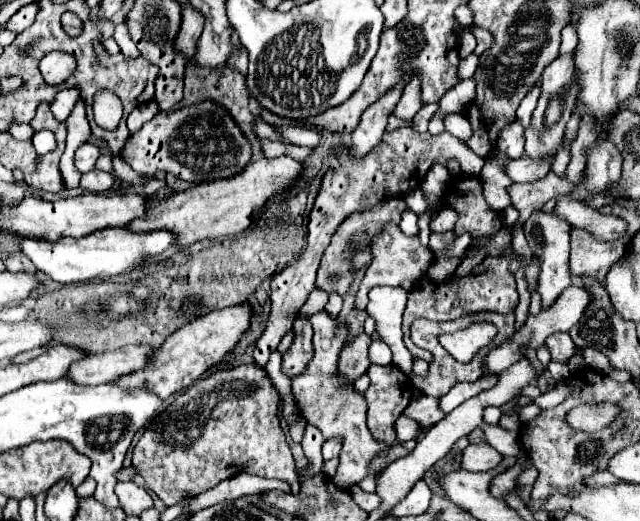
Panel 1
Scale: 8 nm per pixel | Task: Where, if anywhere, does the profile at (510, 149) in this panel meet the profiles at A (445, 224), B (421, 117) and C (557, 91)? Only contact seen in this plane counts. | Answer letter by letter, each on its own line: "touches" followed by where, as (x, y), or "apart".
A: apart
B: apart
C: touches (524, 140)

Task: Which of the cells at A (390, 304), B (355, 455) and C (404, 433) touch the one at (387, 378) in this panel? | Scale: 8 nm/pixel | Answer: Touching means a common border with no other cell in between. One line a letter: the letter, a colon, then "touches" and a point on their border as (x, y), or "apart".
A: touches (400, 370)
B: touches (369, 428)
C: touches (394, 427)

